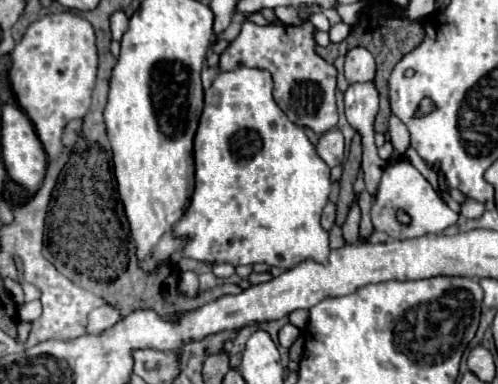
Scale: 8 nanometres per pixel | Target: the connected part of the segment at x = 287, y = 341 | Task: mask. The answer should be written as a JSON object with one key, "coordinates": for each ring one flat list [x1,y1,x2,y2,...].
{"coordinates":[[287,323,287,325,283,325,283,327,279,329,279,343,281,343,283,347,287,347,287,349,295,343,297,337,299,337,299,329,297,329,295,325,291,325,291,323]]}

